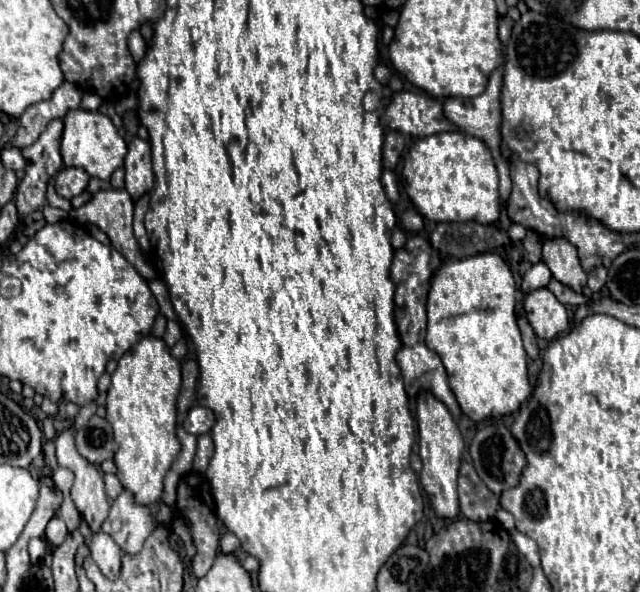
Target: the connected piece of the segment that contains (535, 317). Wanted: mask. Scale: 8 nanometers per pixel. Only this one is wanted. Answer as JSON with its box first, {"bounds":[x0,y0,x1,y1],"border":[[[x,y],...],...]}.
{"bounds":[523,289,569,339],"border":[[[537,289],[529,295],[525,295],[523,309],[527,313],[527,319],[541,339],[555,339],[559,333],[569,329],[569,317],[565,307],[553,297],[549,289]]]}

